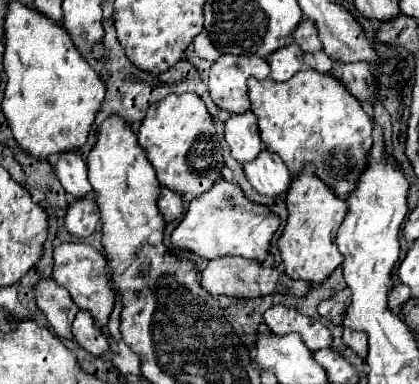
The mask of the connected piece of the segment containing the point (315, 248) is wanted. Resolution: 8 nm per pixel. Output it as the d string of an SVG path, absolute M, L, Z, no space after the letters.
M307 163L307 167L303 167L303 171L291 179L291 187L285 195L285 205L289 215L283 235L279 237L283 269L291 279L321 283L335 271L335 267L343 263L335 235L339 231L339 223L343 223L347 205L315 175L315 167L311 167L311 163Z

